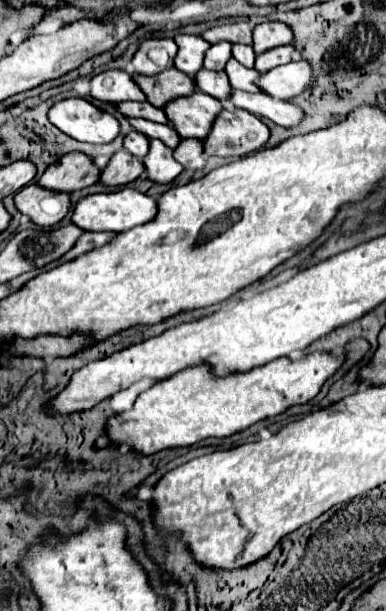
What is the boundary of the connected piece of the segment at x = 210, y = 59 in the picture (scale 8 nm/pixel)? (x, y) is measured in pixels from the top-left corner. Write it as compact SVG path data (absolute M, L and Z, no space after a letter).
M217 42L211 46L211 50L205 54L205 66L207 70L225 70L229 58L231 58L231 46L229 42Z

